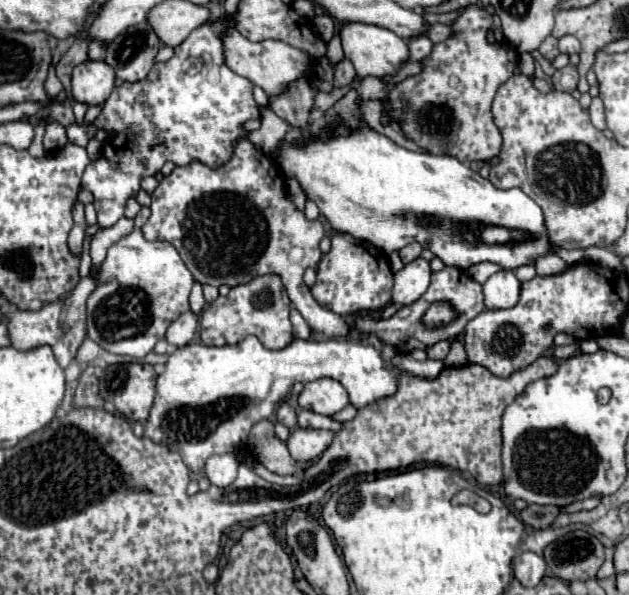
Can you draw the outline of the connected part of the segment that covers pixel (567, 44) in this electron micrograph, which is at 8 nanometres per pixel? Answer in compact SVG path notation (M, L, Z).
M563 36L563 38L559 38L559 52L565 52L565 54L575 54L575 52L579 52L581 50L581 44L579 44L579 40L575 38L575 36Z

